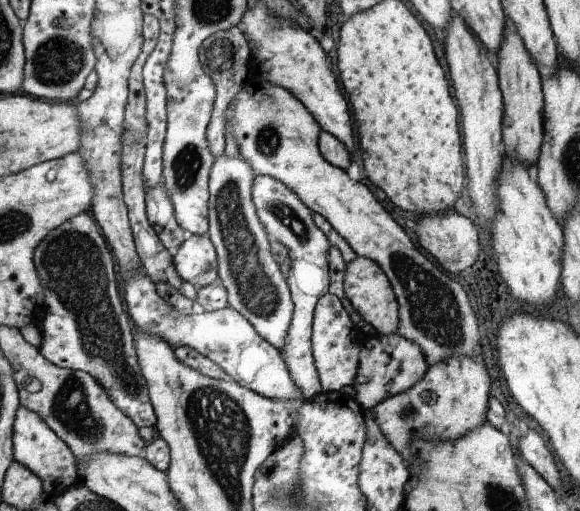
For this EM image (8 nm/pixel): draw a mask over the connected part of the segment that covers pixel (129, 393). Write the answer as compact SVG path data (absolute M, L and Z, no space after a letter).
M90 212L78 214L61 227L54 228L34 252L34 265L40 274L49 310L41 325L44 330L44 343L40 352L51 364L89 373L104 386L114 405L125 413L139 430L143 427L153 428L157 424L157 414L149 398L148 382L138 365L137 350L134 350L136 338L132 336L132 328L135 326L130 324L122 308L112 252L108 250L98 226L94 226Z

